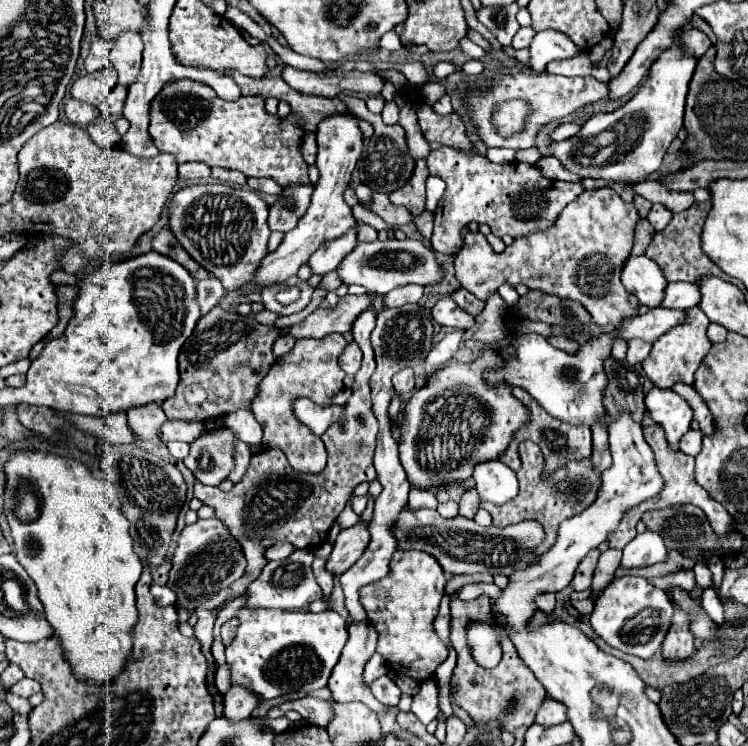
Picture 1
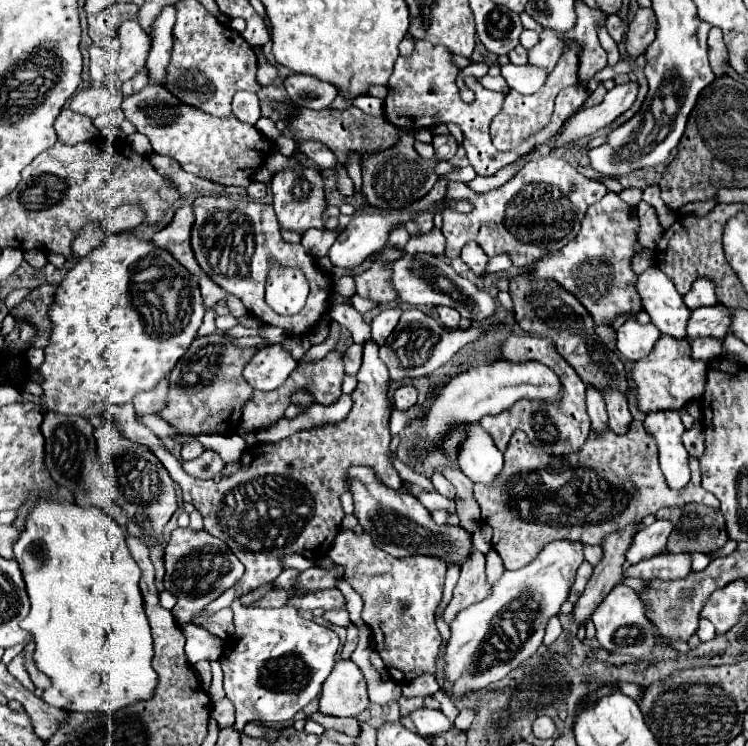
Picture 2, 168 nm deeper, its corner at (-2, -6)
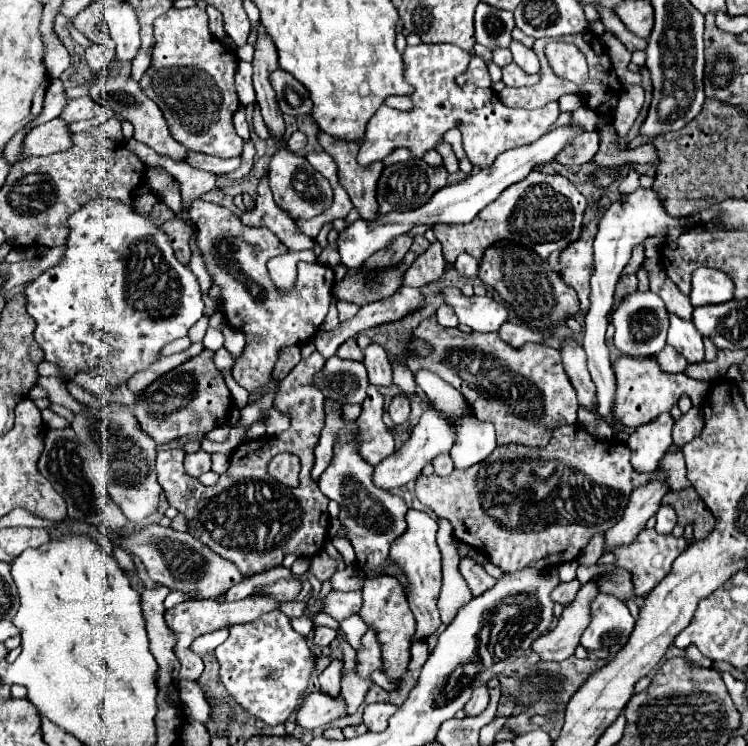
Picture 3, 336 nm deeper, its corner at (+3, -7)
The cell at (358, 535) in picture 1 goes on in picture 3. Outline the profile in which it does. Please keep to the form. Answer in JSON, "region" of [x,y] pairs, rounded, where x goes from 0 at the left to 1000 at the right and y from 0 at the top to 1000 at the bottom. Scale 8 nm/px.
{"region":[[[346,796],[346,799],[333,799],[328,804],[320,804],[320,807],[298,807],[298,810],[290,810],[287,804],[274,804],[274,807],[253,804],[253,807],[237,810],[234,815],[223,818],[221,820],[223,839],[237,850],[237,858],[239,858],[237,866],[234,866],[234,877],[239,882],[239,887],[242,887],[242,909],[266,912],[266,906],[271,903],[271,885],[269,882],[253,882],[253,866],[263,853],[285,847],[285,845],[293,845],[293,842],[303,842],[303,839],[311,839],[311,836],[325,836],[325,834],[344,831],[349,823],[370,818],[373,810],[376,807],[368,799]]]}

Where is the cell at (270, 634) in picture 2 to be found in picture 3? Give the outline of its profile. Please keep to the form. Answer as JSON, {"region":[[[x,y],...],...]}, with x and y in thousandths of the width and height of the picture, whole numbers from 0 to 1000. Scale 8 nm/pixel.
{"region":[[[376,818],[357,820],[333,836],[317,836],[306,842],[306,855],[287,871],[293,885],[293,914],[303,922],[303,928],[314,936],[314,941],[336,960],[349,962],[360,973],[381,971],[384,962],[394,954],[400,938],[405,936],[413,909],[421,898],[421,874],[416,871],[408,853],[392,845],[389,828]]]}

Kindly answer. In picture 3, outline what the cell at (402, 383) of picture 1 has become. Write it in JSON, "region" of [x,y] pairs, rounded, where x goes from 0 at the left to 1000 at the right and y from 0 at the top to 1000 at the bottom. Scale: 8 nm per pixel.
{"region":[[[531,528],[520,542],[520,555],[528,568],[539,568],[547,560],[547,531]]]}

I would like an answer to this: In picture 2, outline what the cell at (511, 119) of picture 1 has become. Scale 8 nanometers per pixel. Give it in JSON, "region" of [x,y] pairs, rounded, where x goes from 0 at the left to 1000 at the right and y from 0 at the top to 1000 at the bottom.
{"region":[[[757,60],[741,98],[730,106],[730,111],[725,114],[725,119],[719,119],[711,127],[698,127],[698,125],[687,125],[679,122],[676,125],[676,135],[671,149],[660,157],[655,178],[658,178],[658,192],[666,200],[684,200],[693,197],[698,189],[703,189],[709,181],[714,181],[717,176],[722,176],[733,162],[735,162],[735,151],[741,146],[741,133],[746,127],[749,119],[770,114],[770,92],[773,92],[773,60]]]}

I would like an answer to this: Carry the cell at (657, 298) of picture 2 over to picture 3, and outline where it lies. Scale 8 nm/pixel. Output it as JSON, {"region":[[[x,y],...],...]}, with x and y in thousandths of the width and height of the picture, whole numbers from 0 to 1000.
{"region":[[[894,421],[894,448],[892,461],[900,464],[908,475],[921,480],[924,488],[940,483],[940,453],[932,448],[929,437],[902,421]]]}

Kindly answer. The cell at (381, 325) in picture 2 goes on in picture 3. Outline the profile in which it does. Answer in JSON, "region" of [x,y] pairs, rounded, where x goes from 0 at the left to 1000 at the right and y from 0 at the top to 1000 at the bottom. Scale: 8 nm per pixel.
{"region":[[[496,458],[485,472],[488,472],[485,488],[493,499],[493,509],[501,517],[520,517],[523,515],[523,488],[520,488],[520,480],[512,464],[504,458]]]}

